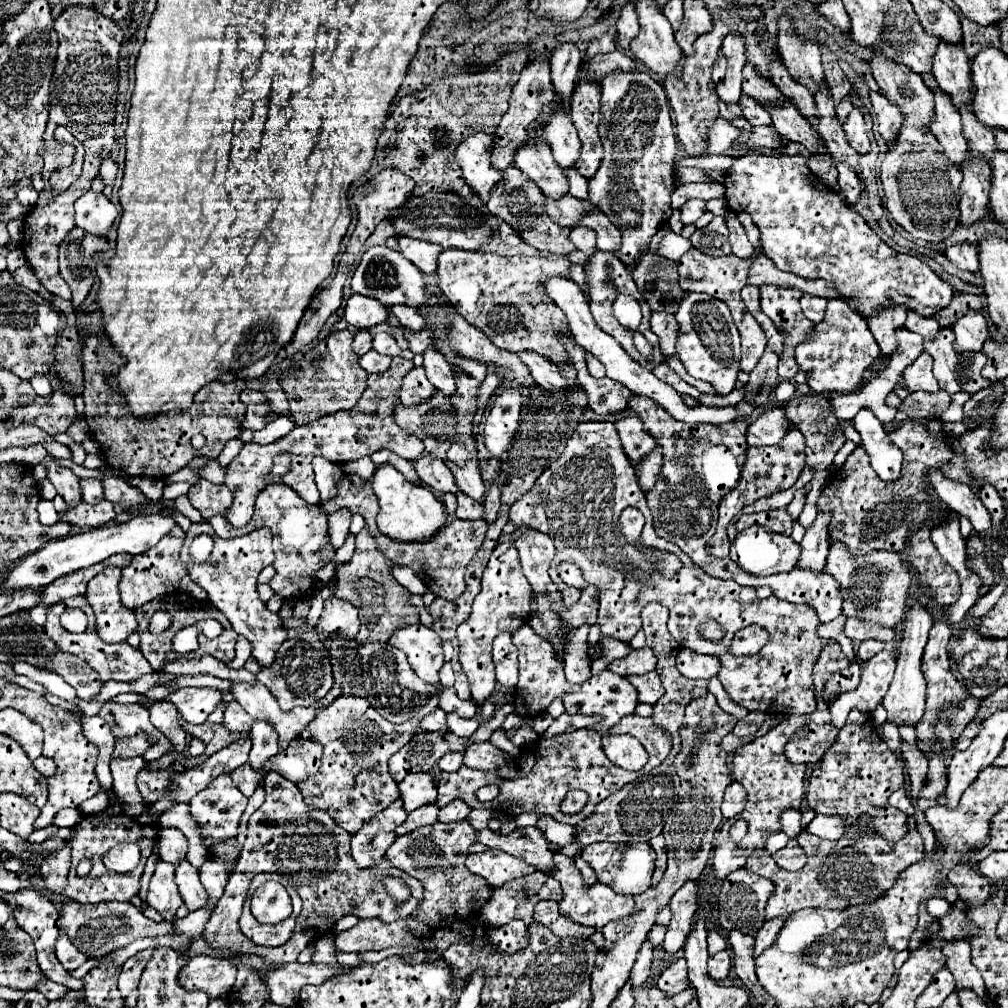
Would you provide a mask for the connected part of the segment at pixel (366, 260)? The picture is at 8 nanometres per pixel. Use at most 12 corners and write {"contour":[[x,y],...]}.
{"contour":[[370,247],[352,277],[386,307],[428,307],[422,271],[402,253]]}

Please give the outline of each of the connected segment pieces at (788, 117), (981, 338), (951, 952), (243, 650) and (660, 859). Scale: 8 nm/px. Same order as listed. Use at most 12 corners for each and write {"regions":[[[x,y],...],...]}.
{"regions":[[[768,107],[772,127],[790,141],[818,151],[810,123],[792,107]],[[968,311],[952,325],[954,349],[982,351],[988,325],[982,313]],[[966,941],[946,943],[956,989],[986,997],[984,979],[970,963]],[[239,635],[235,648],[238,653],[227,665],[233,669],[244,667],[251,656],[252,645]],[[662,835],[648,843],[656,851],[656,869],[652,887],[666,871],[666,843]]]}

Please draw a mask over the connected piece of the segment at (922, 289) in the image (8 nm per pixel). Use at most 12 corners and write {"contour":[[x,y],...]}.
{"contour":[[750,151],[726,201],[780,271],[868,319],[952,287],[892,251],[800,155]]}

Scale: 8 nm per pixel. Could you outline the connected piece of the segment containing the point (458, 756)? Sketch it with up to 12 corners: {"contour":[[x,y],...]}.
{"contour":[[448,753],[438,761],[440,771],[456,771],[462,753]]}

